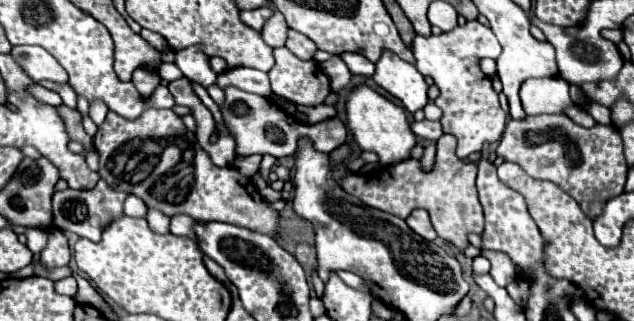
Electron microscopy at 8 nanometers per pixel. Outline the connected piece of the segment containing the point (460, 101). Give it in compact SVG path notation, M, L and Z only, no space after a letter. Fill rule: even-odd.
M470 20L464 26L438 36L416 36L412 52L418 72L432 76L434 84L440 88L440 96L434 104L442 108L442 128L458 138L458 158L468 158L472 152L480 152L484 144L498 142L506 128L506 114L500 108L498 94L490 78L478 66L478 58L496 59L502 52L494 32L478 20Z

